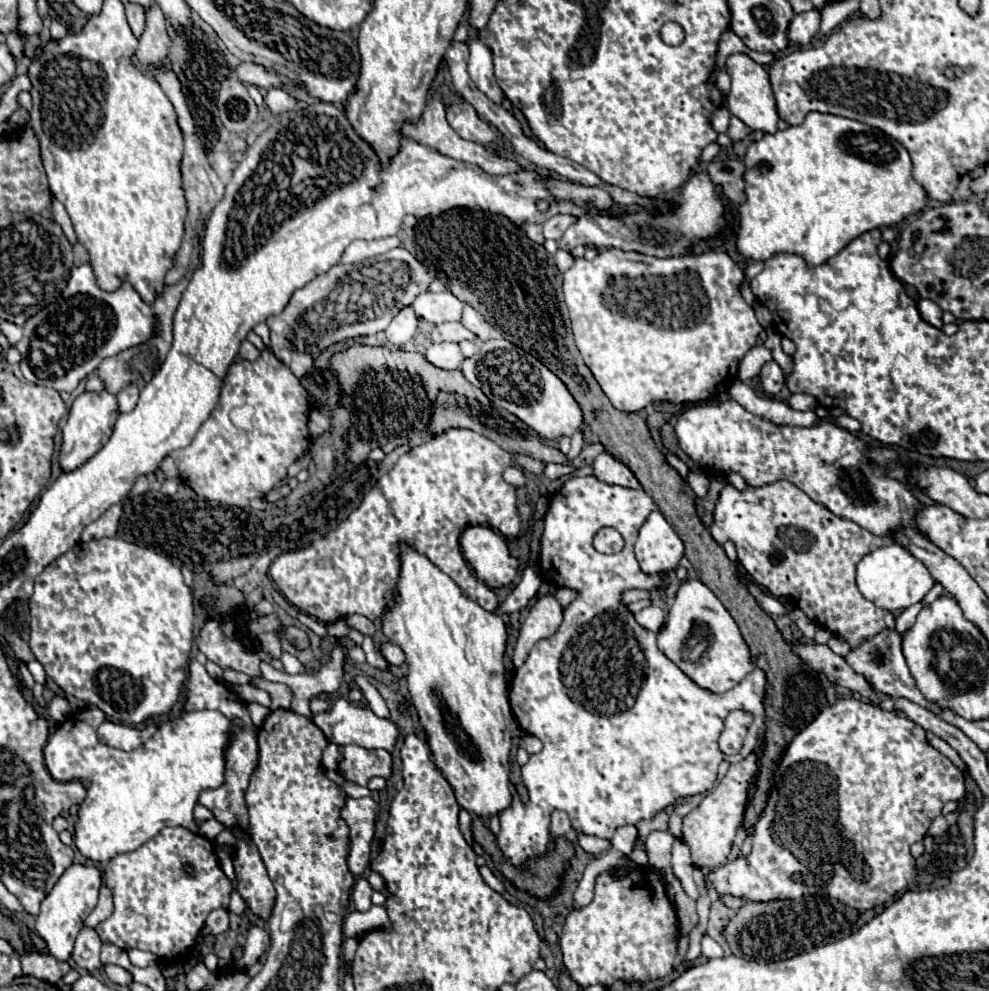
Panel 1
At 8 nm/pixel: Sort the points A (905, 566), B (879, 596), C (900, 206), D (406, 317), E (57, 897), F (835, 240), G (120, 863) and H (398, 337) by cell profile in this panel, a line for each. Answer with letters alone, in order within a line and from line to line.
A B
C F
D H
E
G

